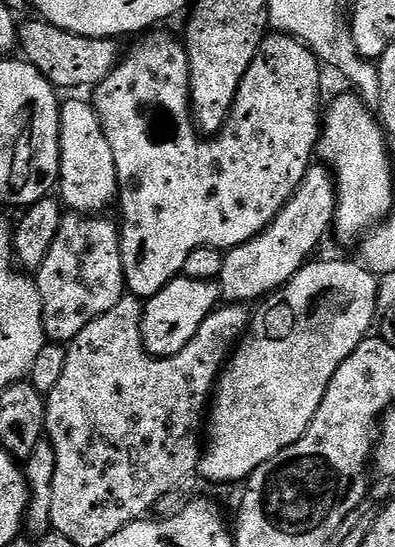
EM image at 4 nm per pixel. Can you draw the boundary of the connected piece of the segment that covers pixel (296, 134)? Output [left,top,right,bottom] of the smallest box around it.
[93,30,321,298]

